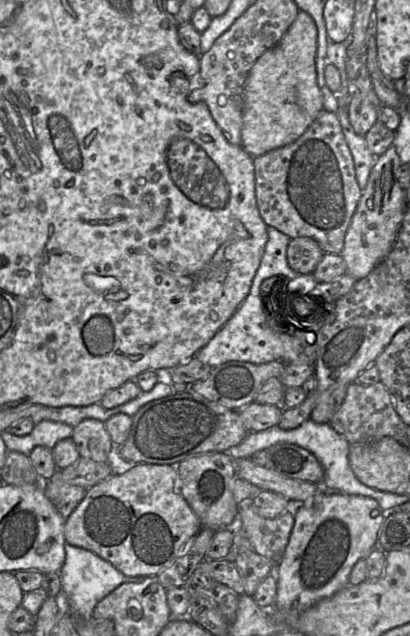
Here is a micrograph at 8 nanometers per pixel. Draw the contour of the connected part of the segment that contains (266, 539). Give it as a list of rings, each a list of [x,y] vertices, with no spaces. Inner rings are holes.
[[[244,499],[238,504],[241,529],[254,551],[271,566],[277,566],[283,557],[294,524],[294,513],[291,508],[276,518],[267,519],[258,514],[253,499]]]

